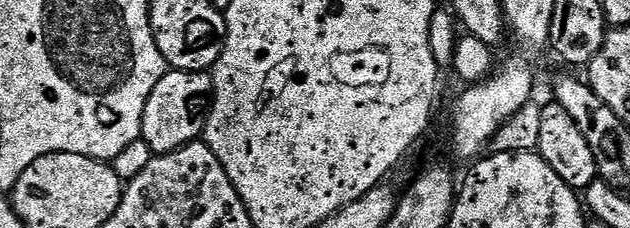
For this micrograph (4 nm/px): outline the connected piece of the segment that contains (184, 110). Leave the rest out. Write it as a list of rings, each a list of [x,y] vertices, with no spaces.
[[[176,70],[166,71],[163,78],[151,90],[147,102],[143,106],[141,115],[141,137],[148,144],[154,155],[173,152],[184,144],[198,139],[205,131],[205,117],[207,109],[211,104],[211,93],[213,91],[213,77],[208,71],[203,72],[178,72]]]

